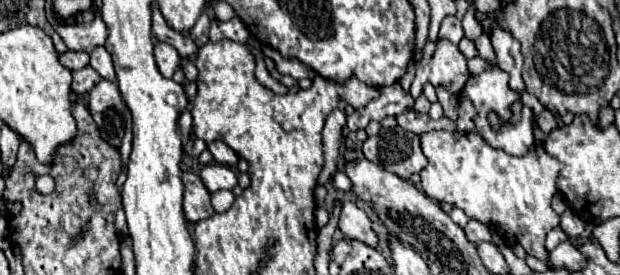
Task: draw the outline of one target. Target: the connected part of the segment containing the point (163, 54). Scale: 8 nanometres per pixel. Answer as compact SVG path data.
M157 44L155 46L155 60L157 60L157 66L159 66L159 72L165 76L165 78L171 78L175 74L175 70L179 68L179 54L173 46L169 44Z

